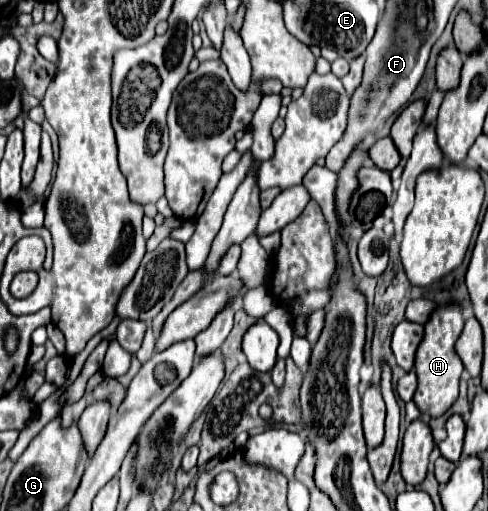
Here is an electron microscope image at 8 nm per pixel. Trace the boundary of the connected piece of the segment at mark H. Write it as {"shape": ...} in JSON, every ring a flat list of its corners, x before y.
{"shape":[[459,303,435,307,431,313,431,319,425,323,425,335,415,357,419,387,413,399,421,409,421,413,429,417,443,415,459,395,459,377,463,371,463,363,455,353,455,341,461,335,461,329,463,329,463,307]]}

